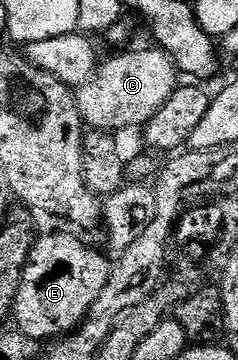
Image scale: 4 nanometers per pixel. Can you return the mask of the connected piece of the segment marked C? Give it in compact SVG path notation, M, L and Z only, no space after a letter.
M156 46L125 52L98 63L89 79L76 89L82 121L93 130L145 126L179 87L179 69L168 54Z

